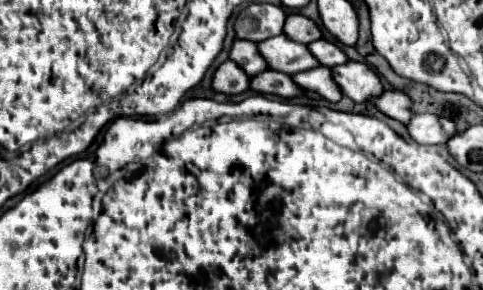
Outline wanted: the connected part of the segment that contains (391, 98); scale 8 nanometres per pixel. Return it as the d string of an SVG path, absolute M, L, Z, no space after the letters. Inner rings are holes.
M384 91L378 99L372 99L372 103L386 113L392 119L398 119L402 123L408 123L412 119L412 99L402 91Z

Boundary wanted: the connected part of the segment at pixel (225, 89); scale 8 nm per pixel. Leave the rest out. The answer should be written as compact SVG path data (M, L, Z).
M226 61L216 69L212 87L214 91L226 93L226 95L244 93L250 89L250 77L244 73L244 69L240 69L240 65L236 65L234 61Z

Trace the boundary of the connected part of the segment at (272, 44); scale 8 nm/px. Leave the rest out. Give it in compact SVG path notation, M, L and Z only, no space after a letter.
M286 35L270 37L268 41L260 41L258 49L262 57L268 61L270 69L296 75L300 71L308 71L314 67L320 67L320 61L308 53L308 47L302 43L296 43L288 39Z

